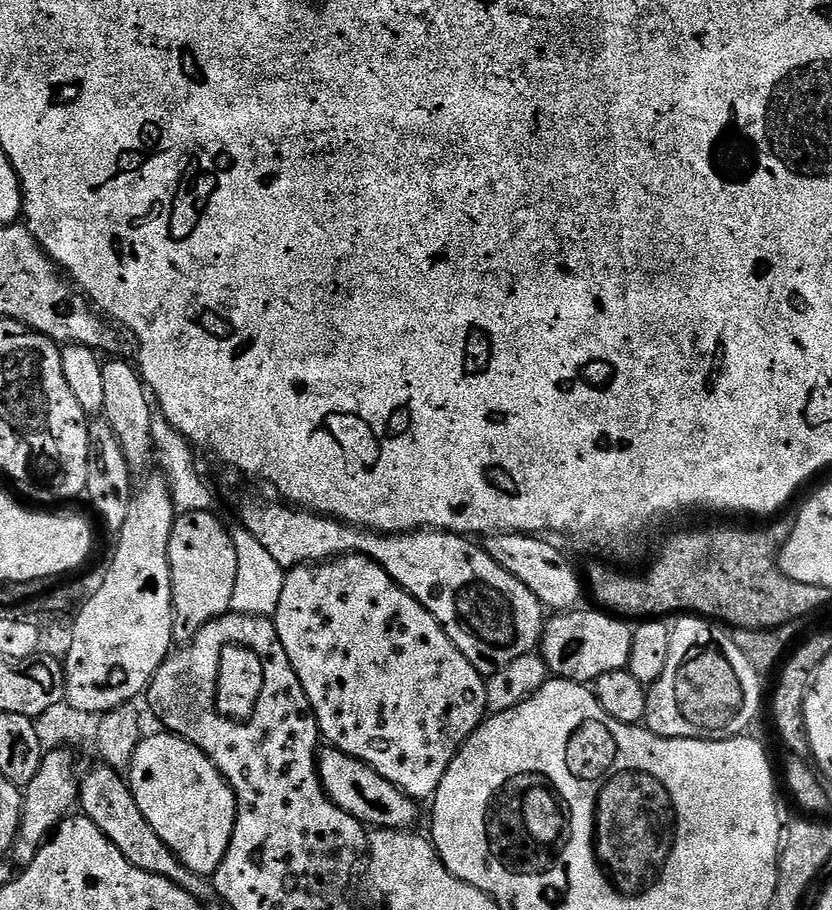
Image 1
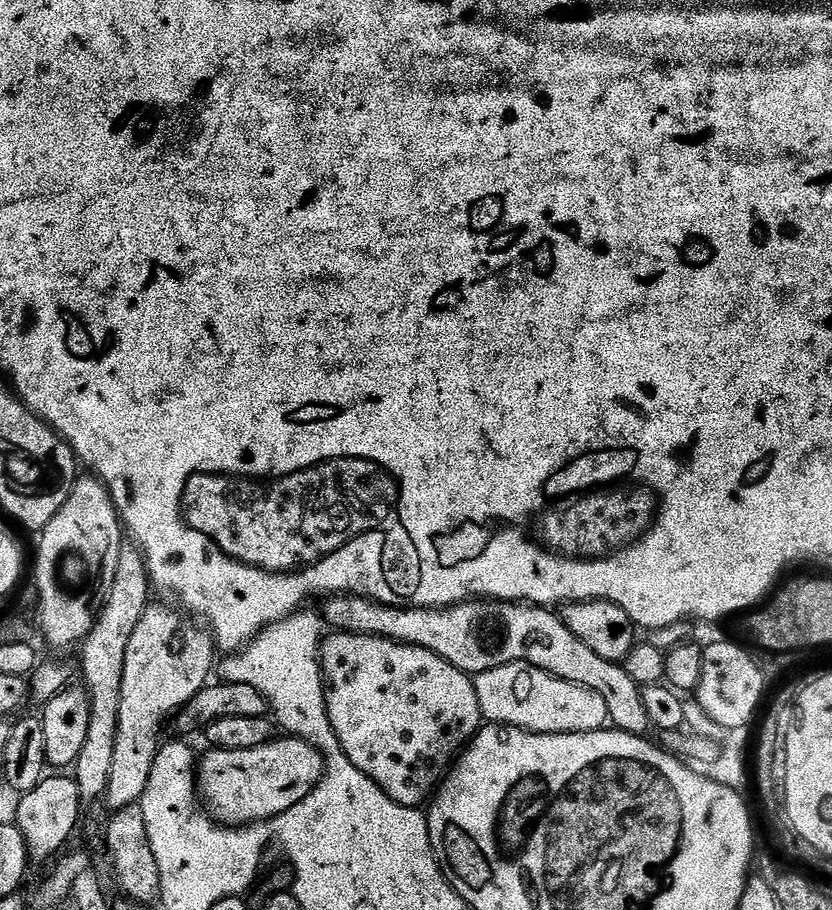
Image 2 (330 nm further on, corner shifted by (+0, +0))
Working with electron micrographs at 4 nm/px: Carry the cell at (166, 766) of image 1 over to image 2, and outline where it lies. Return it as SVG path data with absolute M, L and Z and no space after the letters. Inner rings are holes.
M272 738L268 743L254 746L250 750L212 748L204 757L201 755L198 760L198 792L203 803L209 804L207 815L225 826L243 826L272 820L278 814L290 810L290 806L298 806L298 802L302 802L302 798L306 798L306 794L310 794L324 777L324 755L304 740L283 739Z

